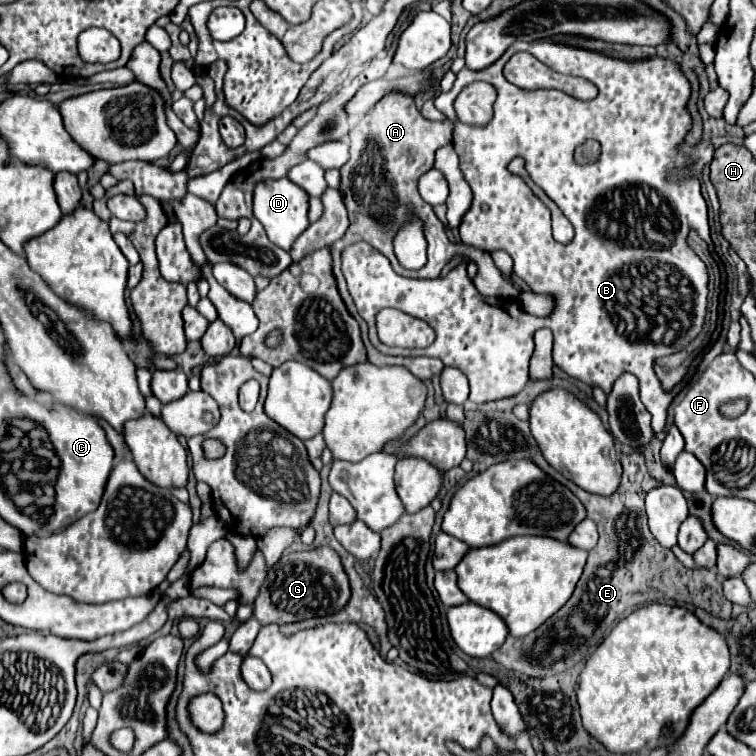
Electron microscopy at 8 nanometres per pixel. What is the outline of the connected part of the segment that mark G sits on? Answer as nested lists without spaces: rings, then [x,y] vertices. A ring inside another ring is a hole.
[[[330,546],[282,556],[266,574],[254,602],[254,618],[262,624],[292,624],[308,618],[324,618],[340,612],[350,602],[350,582],[342,568],[340,556]]]

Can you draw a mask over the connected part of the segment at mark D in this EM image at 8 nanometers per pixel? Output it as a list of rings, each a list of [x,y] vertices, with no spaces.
[[[288,178],[262,180],[254,188],[254,218],[262,222],[268,238],[282,250],[290,250],[294,240],[308,228],[308,194]]]

